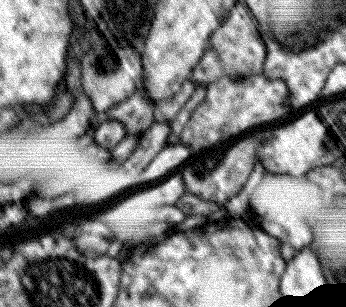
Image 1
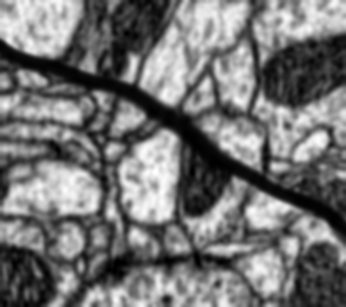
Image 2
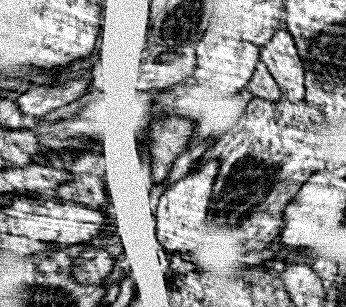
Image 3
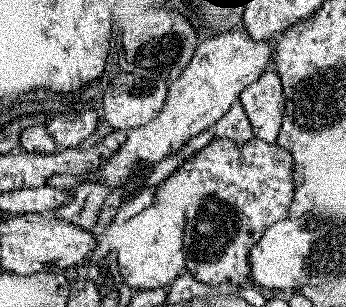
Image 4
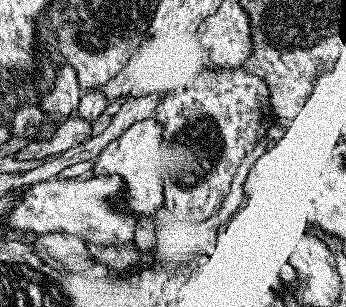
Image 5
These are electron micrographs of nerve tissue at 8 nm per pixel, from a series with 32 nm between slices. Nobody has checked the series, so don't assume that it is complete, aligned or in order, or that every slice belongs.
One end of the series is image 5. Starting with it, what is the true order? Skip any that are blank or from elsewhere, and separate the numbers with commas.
5, 1, 2, 3, 4

